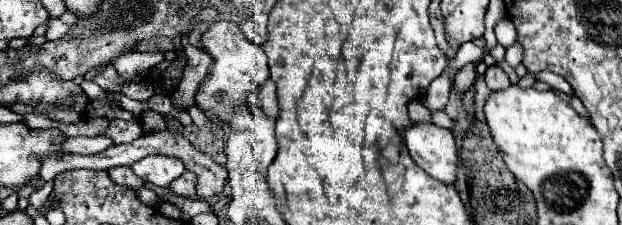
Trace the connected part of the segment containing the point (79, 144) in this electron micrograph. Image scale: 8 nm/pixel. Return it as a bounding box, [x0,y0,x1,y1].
[61,136,113,154]

